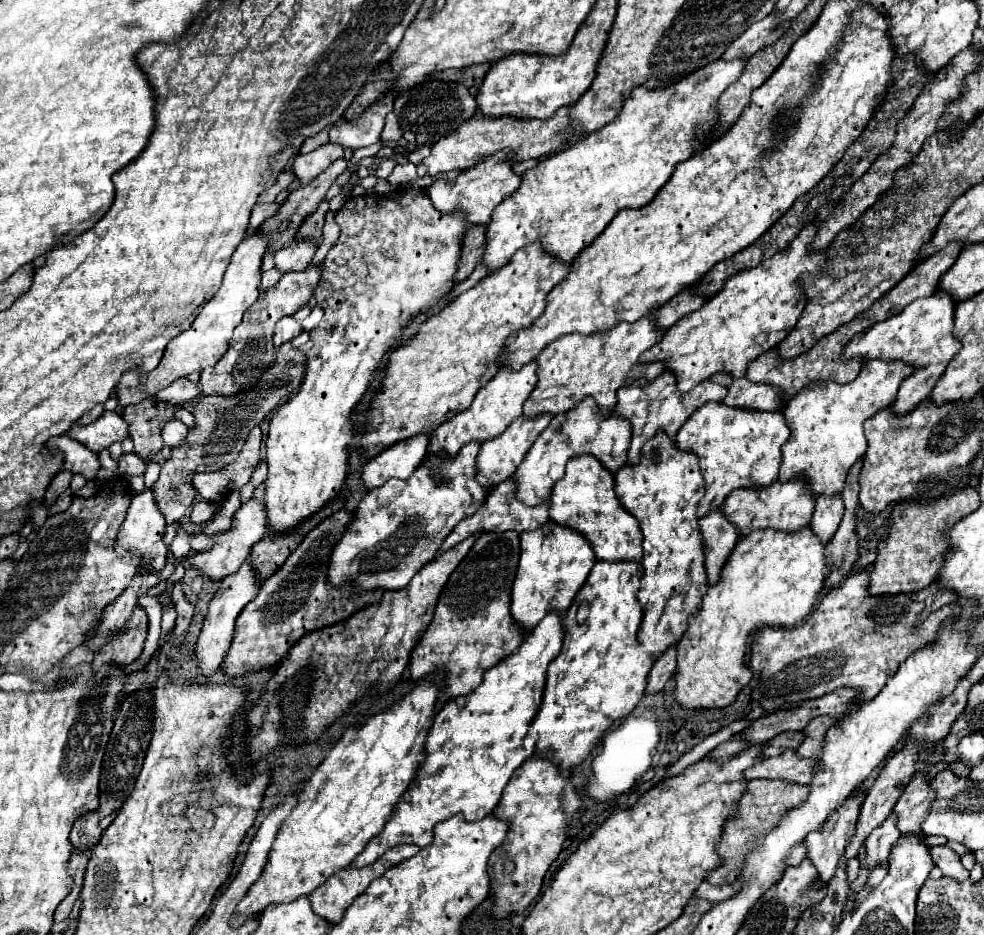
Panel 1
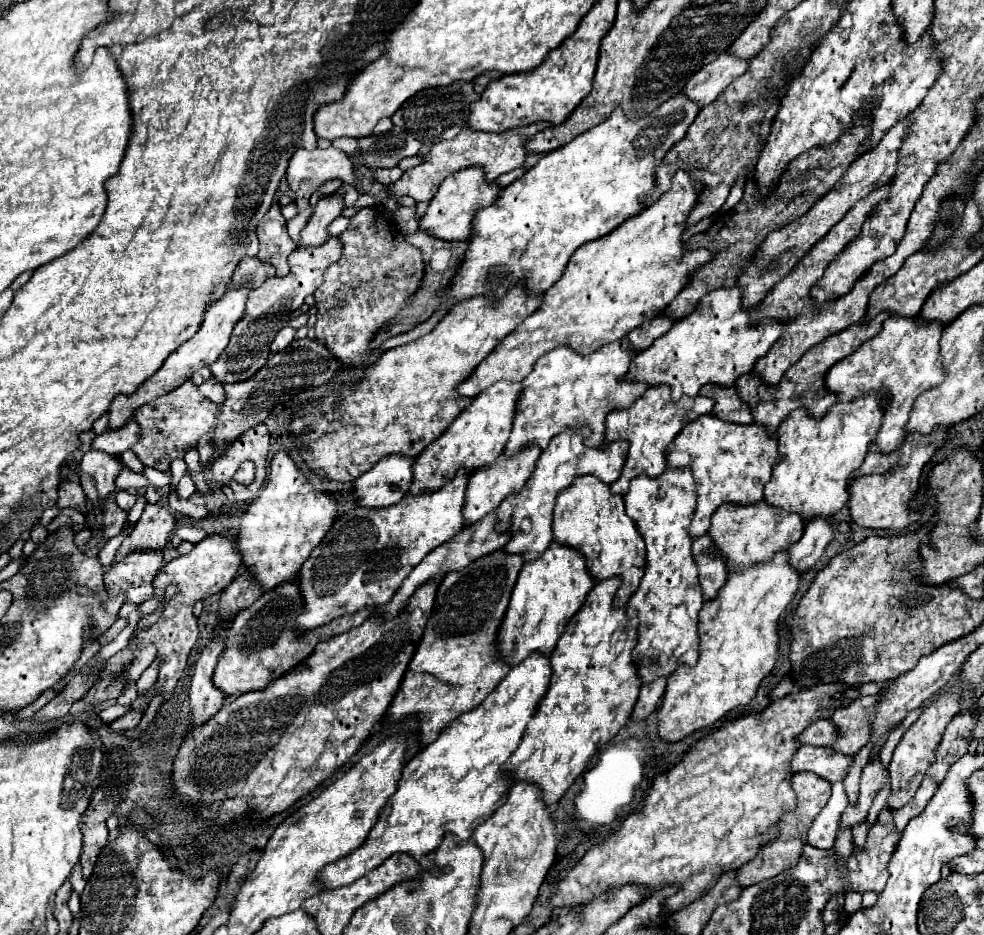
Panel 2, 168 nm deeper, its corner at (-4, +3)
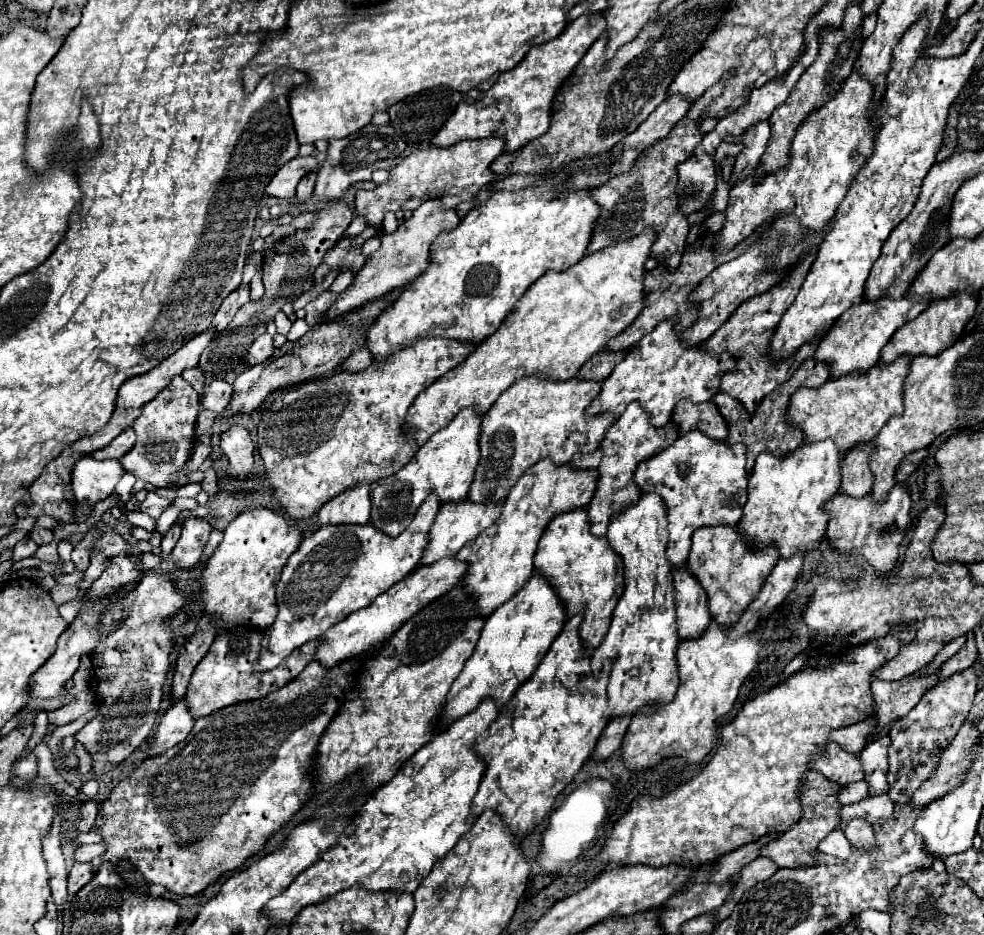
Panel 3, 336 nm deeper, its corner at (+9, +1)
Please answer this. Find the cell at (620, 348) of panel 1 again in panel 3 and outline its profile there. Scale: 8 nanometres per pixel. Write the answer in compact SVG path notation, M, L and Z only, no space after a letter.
M521 378L491 406L481 422L479 450L481 458L475 470L469 502L501 502L511 486L529 470L537 460L551 458L555 466L567 464L575 452L591 454L601 446L605 432L611 428L613 418L601 414L587 418L585 408L599 394L601 382L585 382L571 378L567 382Z

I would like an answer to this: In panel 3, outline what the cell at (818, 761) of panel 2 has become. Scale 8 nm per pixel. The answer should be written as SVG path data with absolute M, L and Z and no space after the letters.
M837 742L827 744L827 752L823 758L815 758L811 762L811 770L825 774L829 780L837 784L851 784L863 780L863 768L859 766L859 756L843 750Z

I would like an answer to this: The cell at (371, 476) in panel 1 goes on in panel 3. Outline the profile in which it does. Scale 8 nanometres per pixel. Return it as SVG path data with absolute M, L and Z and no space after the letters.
M357 484L329 500L317 512L317 524L367 524L369 514L369 484Z

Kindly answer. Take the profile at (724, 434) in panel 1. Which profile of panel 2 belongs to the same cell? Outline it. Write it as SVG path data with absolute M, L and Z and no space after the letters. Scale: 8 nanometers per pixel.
M710 414L692 420L668 450L668 466L688 468L698 486L698 506L690 524L690 536L696 538L708 532L710 518L722 502L750 504L762 500L764 484L770 480L778 456L778 436L756 422L728 424Z

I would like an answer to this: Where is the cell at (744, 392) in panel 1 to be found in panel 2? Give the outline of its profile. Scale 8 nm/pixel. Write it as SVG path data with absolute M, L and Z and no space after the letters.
M706 384L698 394L710 396L716 400L712 414L720 416L722 420L736 422L736 424L754 422L754 416L752 416L752 410L748 408L748 404L744 404L744 400L740 400L740 396L736 396L736 386L720 388L718 384Z

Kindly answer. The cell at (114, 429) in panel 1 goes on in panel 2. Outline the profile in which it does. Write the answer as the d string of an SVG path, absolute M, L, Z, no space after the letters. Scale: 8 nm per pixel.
M128 420L124 428L108 428L104 434L98 434L92 440L92 448L102 450L110 456L120 456L124 450L130 450L140 438L140 428L134 420Z

